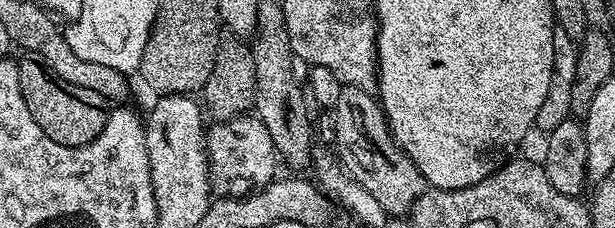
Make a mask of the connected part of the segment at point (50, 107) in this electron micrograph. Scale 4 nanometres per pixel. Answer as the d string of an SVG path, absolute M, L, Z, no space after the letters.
M24 56L19 63L18 80L22 84L22 96L38 128L42 128L50 140L63 146L91 146L102 128L106 128L110 113L109 99L98 92L90 92L90 88L82 88L79 81L58 76L54 68L46 68L46 64L38 58Z

